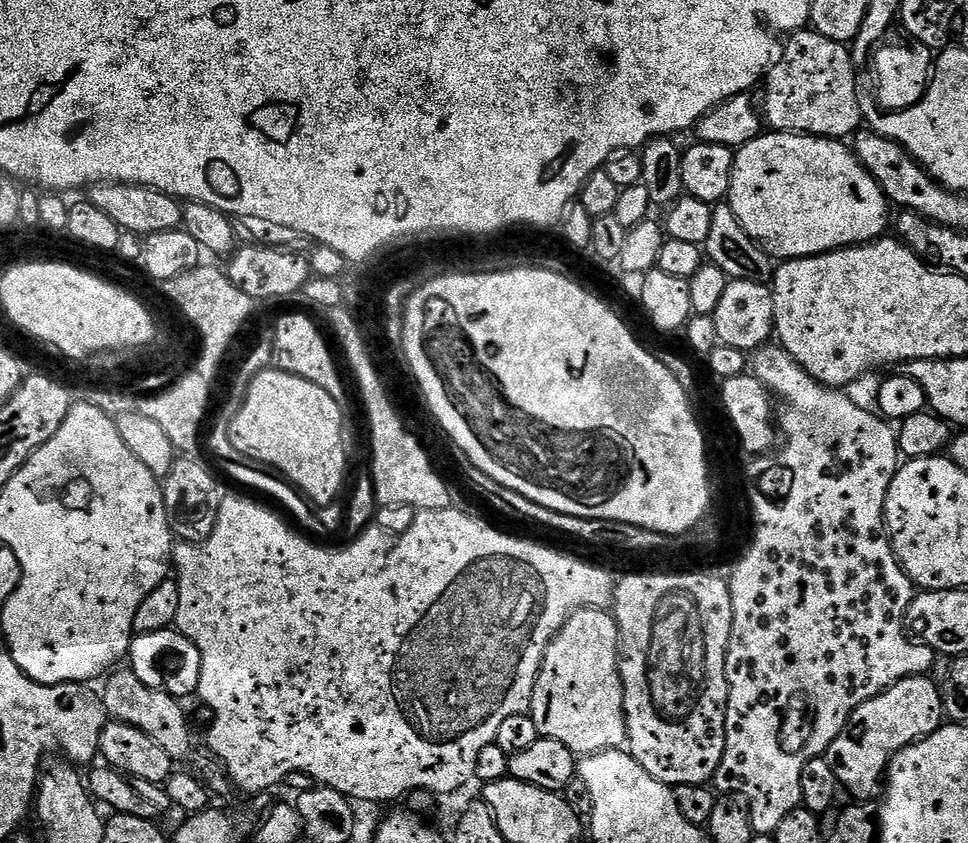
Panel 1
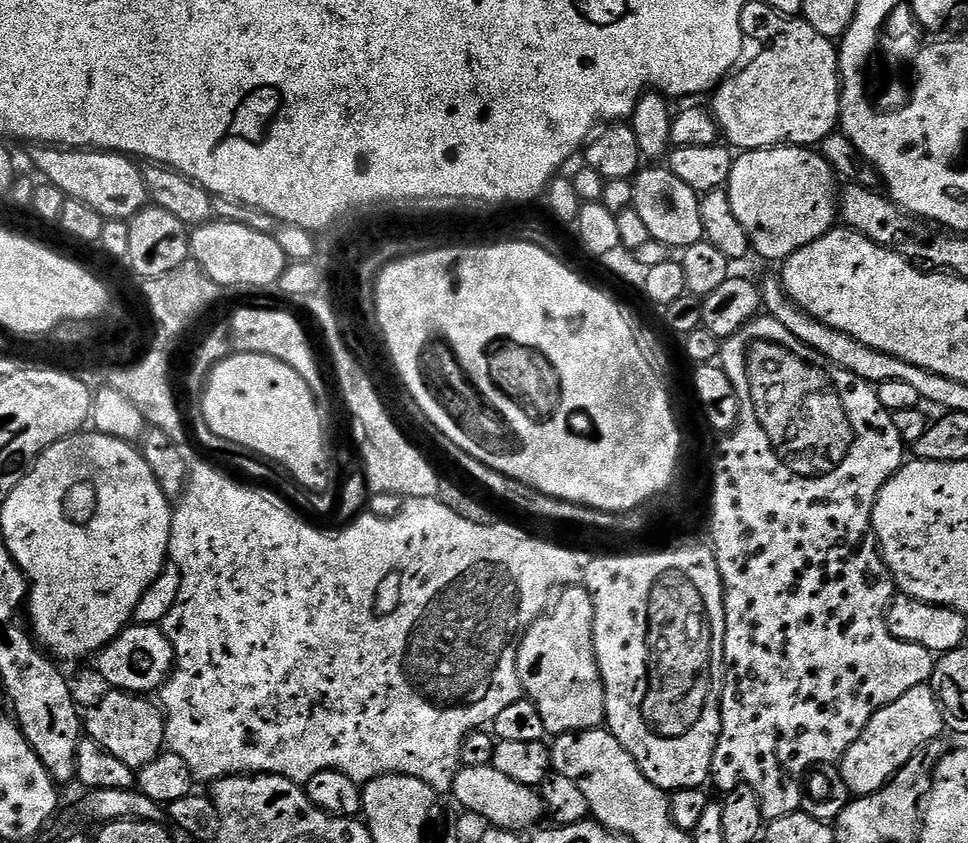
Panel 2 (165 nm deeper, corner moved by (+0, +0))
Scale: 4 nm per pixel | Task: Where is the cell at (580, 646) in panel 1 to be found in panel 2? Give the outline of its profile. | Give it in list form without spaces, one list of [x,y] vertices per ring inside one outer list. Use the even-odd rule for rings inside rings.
[[[582,586],[563,589],[546,614],[539,616],[524,631],[516,665],[523,695],[532,700],[534,706],[538,706],[538,714],[542,714],[542,726],[549,737],[555,738],[567,732],[588,732],[605,723],[606,694],[594,650],[594,602]]]

